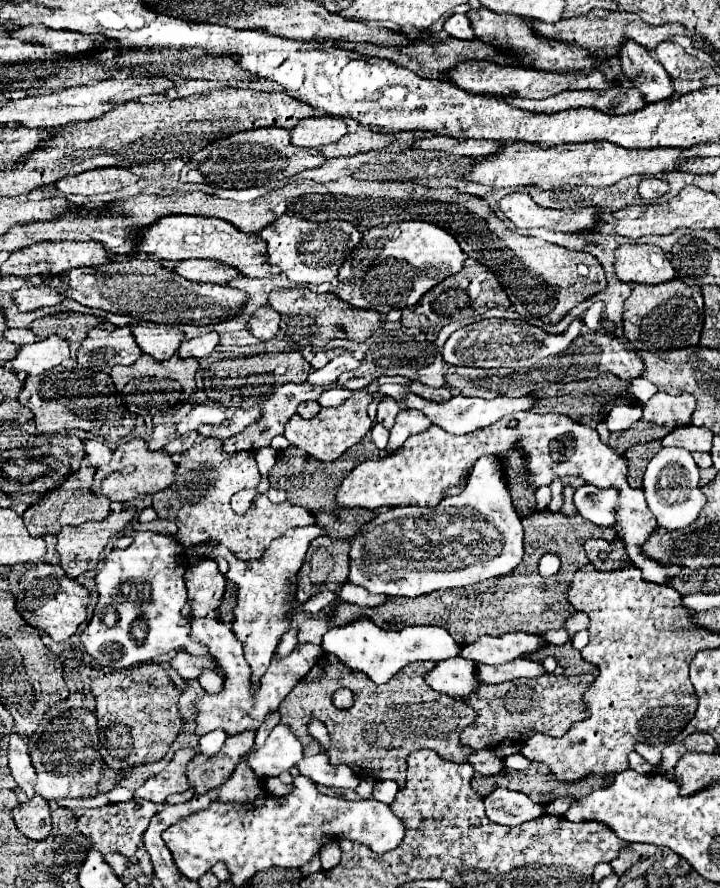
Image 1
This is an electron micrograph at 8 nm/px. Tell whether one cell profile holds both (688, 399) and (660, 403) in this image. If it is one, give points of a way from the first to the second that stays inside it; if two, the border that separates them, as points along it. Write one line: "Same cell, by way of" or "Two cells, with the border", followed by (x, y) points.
Same cell, by way of (674, 401)

